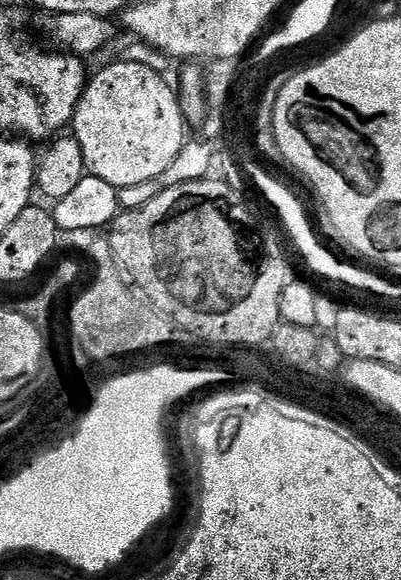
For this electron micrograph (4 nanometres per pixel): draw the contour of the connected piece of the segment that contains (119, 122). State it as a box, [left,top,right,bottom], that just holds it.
[70,62,186,190]

